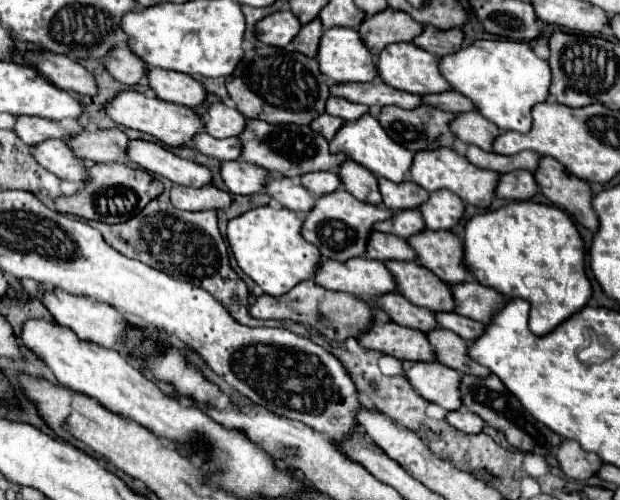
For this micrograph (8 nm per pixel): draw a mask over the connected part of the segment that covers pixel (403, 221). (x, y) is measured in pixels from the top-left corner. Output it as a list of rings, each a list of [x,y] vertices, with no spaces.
[[[399,209],[399,211],[393,211],[391,219],[375,223],[373,229],[407,239],[413,233],[423,231],[425,223],[423,223],[423,217],[421,217],[421,213],[417,209]]]

